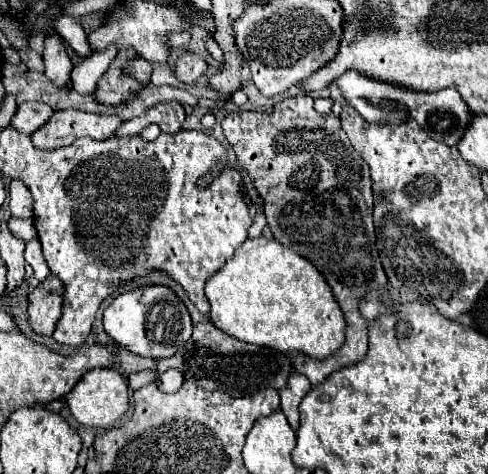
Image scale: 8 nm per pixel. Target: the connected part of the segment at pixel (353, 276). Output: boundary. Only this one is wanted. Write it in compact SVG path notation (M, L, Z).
M299 95L285 99L273 107L271 113L265 111L237 111L229 113L221 123L227 141L233 145L237 155L237 163L247 171L253 181L253 187L263 199L263 209L267 217L267 225L275 241L283 247L293 249L307 261L311 261L325 281L331 285L333 295L347 319L345 343L333 355L325 359L315 359L305 353L295 353L291 357L291 365L297 373L305 375L313 387L323 383L327 375L333 371L357 363L367 353L367 321L359 313L359 299L377 287L387 283L385 271L381 267L377 247L375 247L375 229L373 229L373 191L371 191L371 175L369 165L363 157L351 147L347 133L341 129L339 117L335 113L321 115L313 109L313 99L309 95Z

